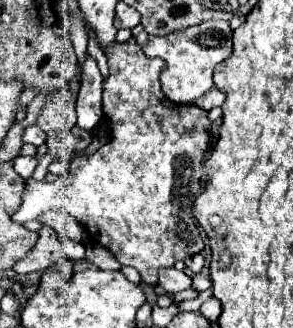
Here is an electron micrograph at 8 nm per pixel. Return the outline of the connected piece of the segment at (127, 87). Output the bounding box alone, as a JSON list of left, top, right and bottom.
[17,39,211,285]

